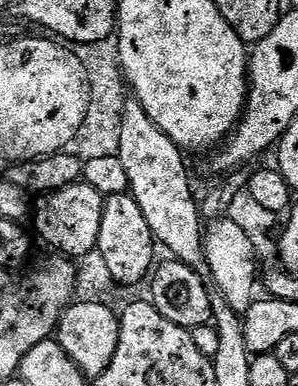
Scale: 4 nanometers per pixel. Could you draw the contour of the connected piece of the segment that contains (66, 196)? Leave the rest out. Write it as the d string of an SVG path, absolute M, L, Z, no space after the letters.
M83 180L61 190L55 190L36 199L30 222L36 225L35 237L53 246L57 255L69 260L84 258L95 251L98 244L99 228L102 225L105 195L99 194Z

